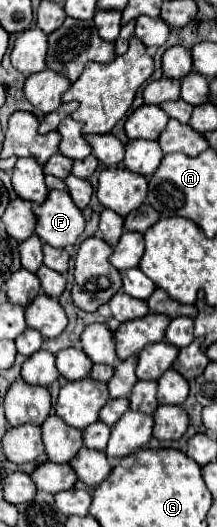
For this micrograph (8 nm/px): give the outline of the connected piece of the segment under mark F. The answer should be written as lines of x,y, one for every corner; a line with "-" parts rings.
51,189
45,203
35,205
33,213
39,219
35,233
51,247
75,245
85,229
85,217
67,191

